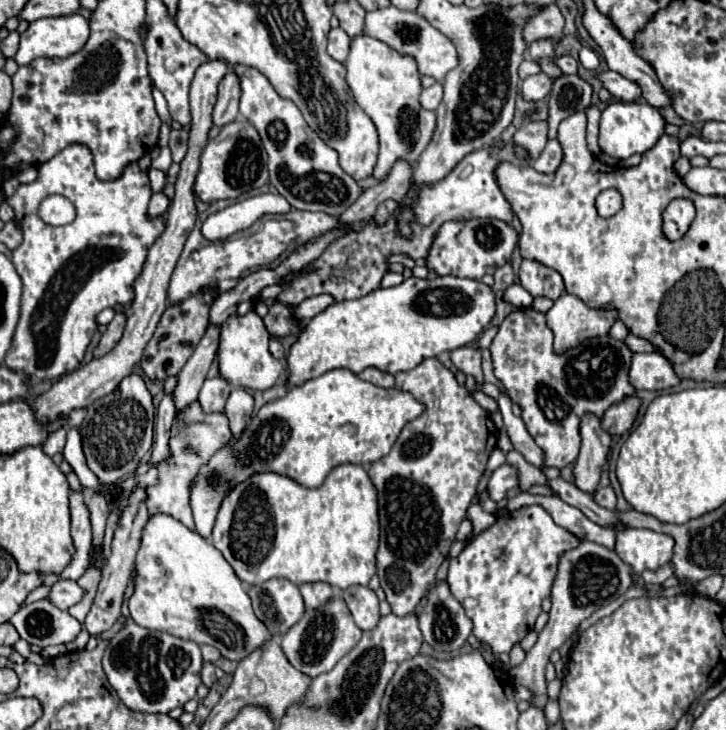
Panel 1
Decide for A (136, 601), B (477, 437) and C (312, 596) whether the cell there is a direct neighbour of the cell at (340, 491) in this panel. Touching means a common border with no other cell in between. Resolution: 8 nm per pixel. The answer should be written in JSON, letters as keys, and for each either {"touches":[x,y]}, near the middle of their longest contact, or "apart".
{"A":{"touches":[228,563]},"B":{"touches":[378,515]},"C":{"touches":[320,581]}}

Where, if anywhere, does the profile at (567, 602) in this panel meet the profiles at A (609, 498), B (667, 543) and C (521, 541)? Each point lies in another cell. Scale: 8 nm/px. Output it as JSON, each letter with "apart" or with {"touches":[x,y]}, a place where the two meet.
{"A":"apart","B":{"touches":[625,562]},"C":{"touches":[557,567]}}

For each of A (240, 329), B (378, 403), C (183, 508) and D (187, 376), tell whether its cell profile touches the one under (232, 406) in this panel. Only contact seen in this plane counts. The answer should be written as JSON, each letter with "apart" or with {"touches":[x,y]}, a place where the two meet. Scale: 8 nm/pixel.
{"A":{"touches":[240,387]},"B":{"touches":[245,427]},"C":{"touches":[229,425]},"D":"apart"}

